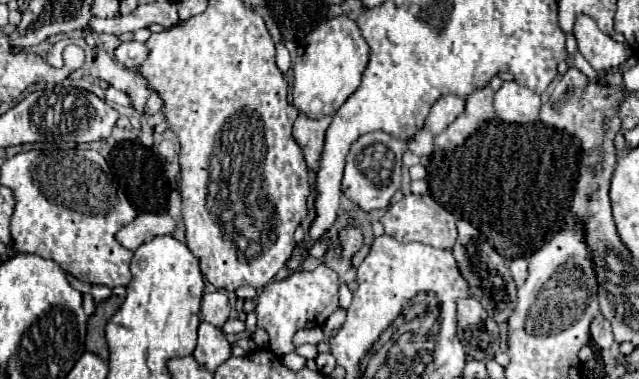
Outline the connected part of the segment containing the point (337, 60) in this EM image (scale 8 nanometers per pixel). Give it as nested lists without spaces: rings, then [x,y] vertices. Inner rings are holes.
[[[334,17],[322,23],[306,37],[300,55],[292,67],[294,69],[292,105],[310,119],[334,115],[342,107],[342,103],[358,89],[366,65],[368,65],[368,43],[360,35],[356,21],[348,17]]]

